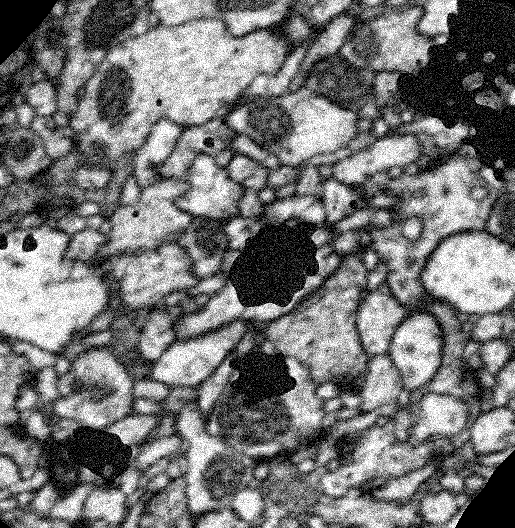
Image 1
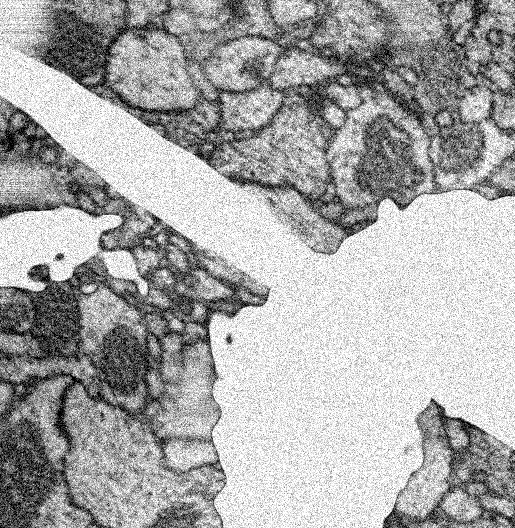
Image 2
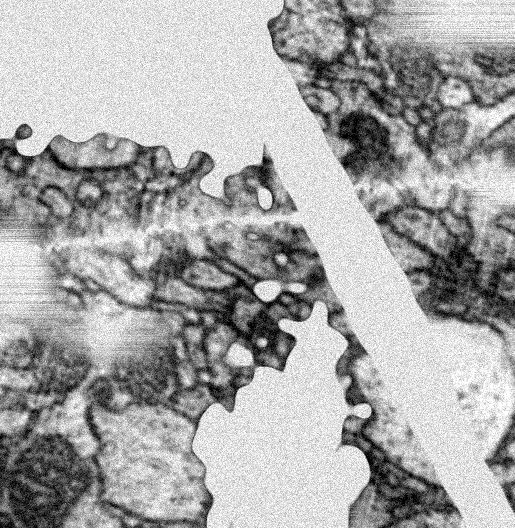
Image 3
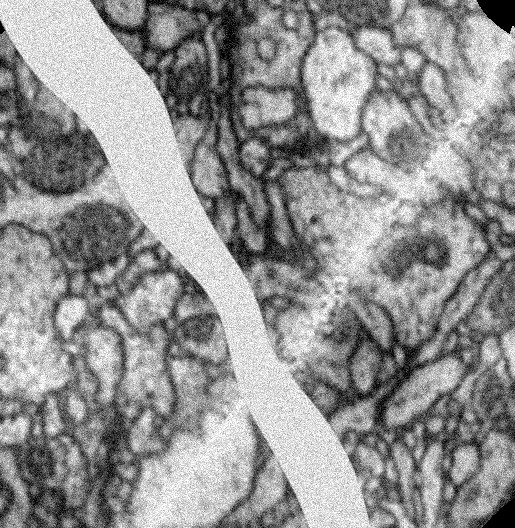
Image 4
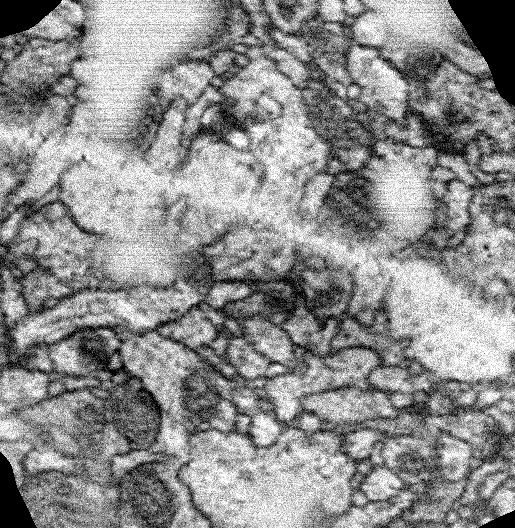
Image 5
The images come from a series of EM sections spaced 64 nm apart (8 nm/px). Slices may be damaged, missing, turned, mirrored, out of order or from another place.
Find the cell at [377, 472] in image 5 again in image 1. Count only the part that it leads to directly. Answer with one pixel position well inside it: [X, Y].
[41, 96]

